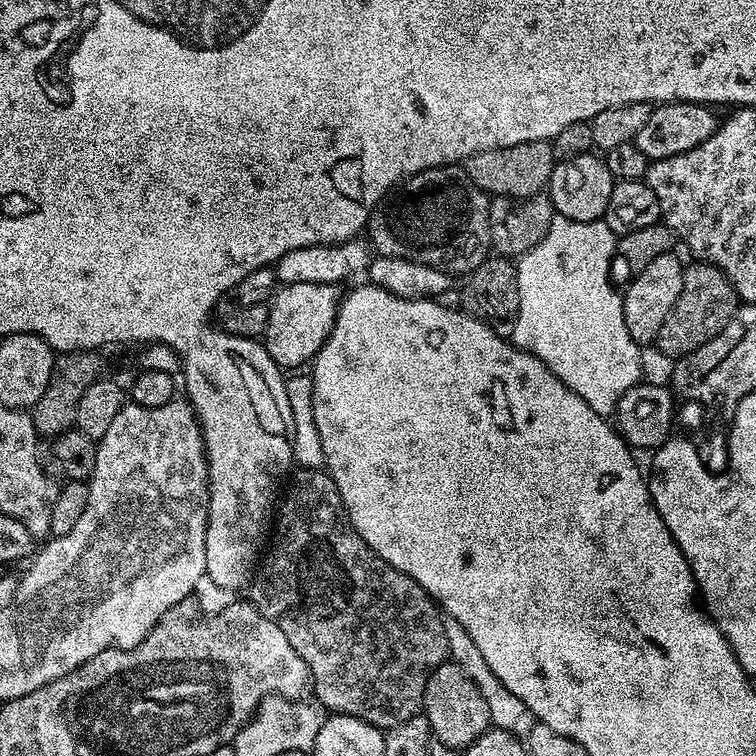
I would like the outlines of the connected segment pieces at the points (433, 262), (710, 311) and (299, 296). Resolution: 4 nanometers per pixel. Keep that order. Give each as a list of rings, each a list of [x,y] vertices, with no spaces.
[[[463,167],[427,168],[393,188],[376,205],[368,219],[367,243],[376,256],[406,258],[463,277],[490,255],[489,199],[487,192],[474,186]]]
[[[703,262],[689,263],[682,278],[682,294],[678,294],[674,310],[666,314],[666,322],[662,322],[656,335],[655,351],[660,351],[664,356],[679,358],[698,350],[698,346],[710,342],[710,338],[717,336],[731,322],[737,307],[738,297],[734,286],[722,270]]]
[[[292,283],[281,285],[269,301],[267,330],[262,343],[268,357],[282,370],[309,363],[320,352],[332,332],[336,312],[342,299],[339,287],[326,283]]]

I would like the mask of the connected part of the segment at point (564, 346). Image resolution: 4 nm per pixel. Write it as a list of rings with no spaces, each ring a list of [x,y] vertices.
[[[553,215],[550,230],[546,230],[546,238],[542,238],[534,250],[515,261],[520,305],[510,337],[511,343],[523,352],[534,354],[562,383],[570,386],[570,390],[574,390],[574,394],[578,394],[578,398],[582,398],[590,410],[605,418],[615,413],[622,394],[642,380],[641,345],[630,338],[630,330],[626,330],[621,293],[615,292],[608,281],[617,243],[617,236],[600,220],[574,222],[564,216]]]

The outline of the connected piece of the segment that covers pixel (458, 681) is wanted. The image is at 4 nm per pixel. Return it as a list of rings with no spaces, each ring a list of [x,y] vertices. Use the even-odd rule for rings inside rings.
[[[445,662],[432,671],[426,682],[422,714],[430,722],[430,730],[435,739],[451,748],[466,749],[490,727],[490,710],[482,690],[462,669],[454,663]]]

